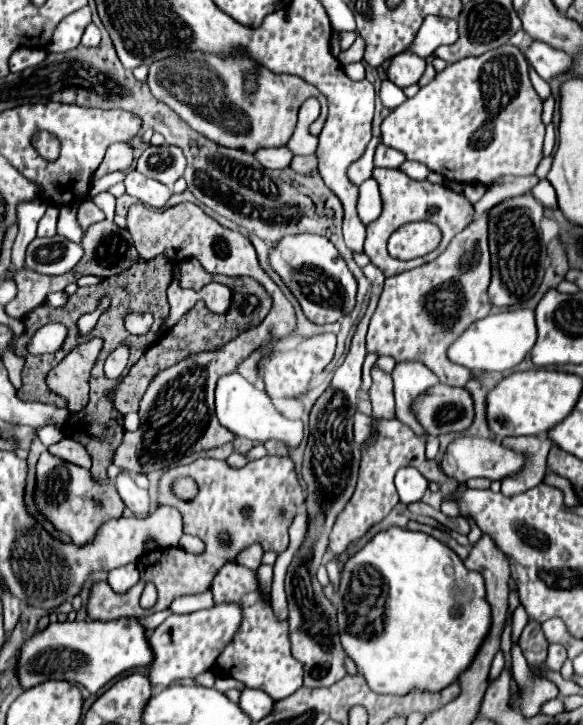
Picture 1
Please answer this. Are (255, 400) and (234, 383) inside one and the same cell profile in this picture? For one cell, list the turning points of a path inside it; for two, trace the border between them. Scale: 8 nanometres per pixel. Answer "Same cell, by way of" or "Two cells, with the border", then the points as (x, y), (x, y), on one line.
Same cell, by way of (243, 392)

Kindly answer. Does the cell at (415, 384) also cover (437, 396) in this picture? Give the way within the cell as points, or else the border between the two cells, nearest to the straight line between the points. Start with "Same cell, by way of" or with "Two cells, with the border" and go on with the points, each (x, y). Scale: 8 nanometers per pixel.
Two cells, with the border (429, 438), (427, 430), (424, 429), (419, 418), (416, 417), (414, 406), (424, 393), (427, 393), (432, 387), (439, 384)

